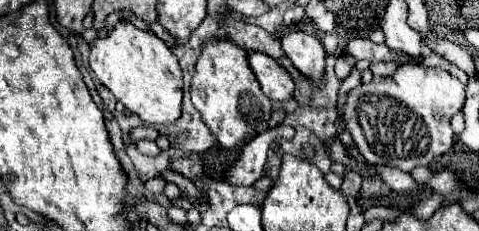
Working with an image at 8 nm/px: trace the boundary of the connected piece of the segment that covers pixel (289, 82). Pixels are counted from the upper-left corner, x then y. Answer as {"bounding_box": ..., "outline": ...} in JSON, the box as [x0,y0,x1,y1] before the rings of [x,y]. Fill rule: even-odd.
{"bounding_box":[249,52,295,102],"outline":[[[249,52],[249,66],[259,80],[261,90],[271,100],[283,102],[293,96],[293,90],[295,90],[293,78],[287,74],[283,66],[277,64],[277,60],[265,56],[263,52]]]}

